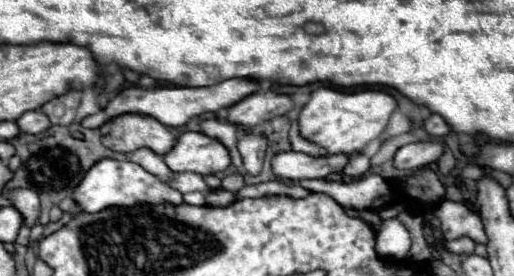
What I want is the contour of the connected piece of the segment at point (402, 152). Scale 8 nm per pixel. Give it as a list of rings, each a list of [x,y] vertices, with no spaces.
[[[420,141],[420,143],[408,143],[400,147],[394,155],[394,167],[396,169],[420,169],[434,161],[438,161],[442,155],[442,145],[432,141]]]

